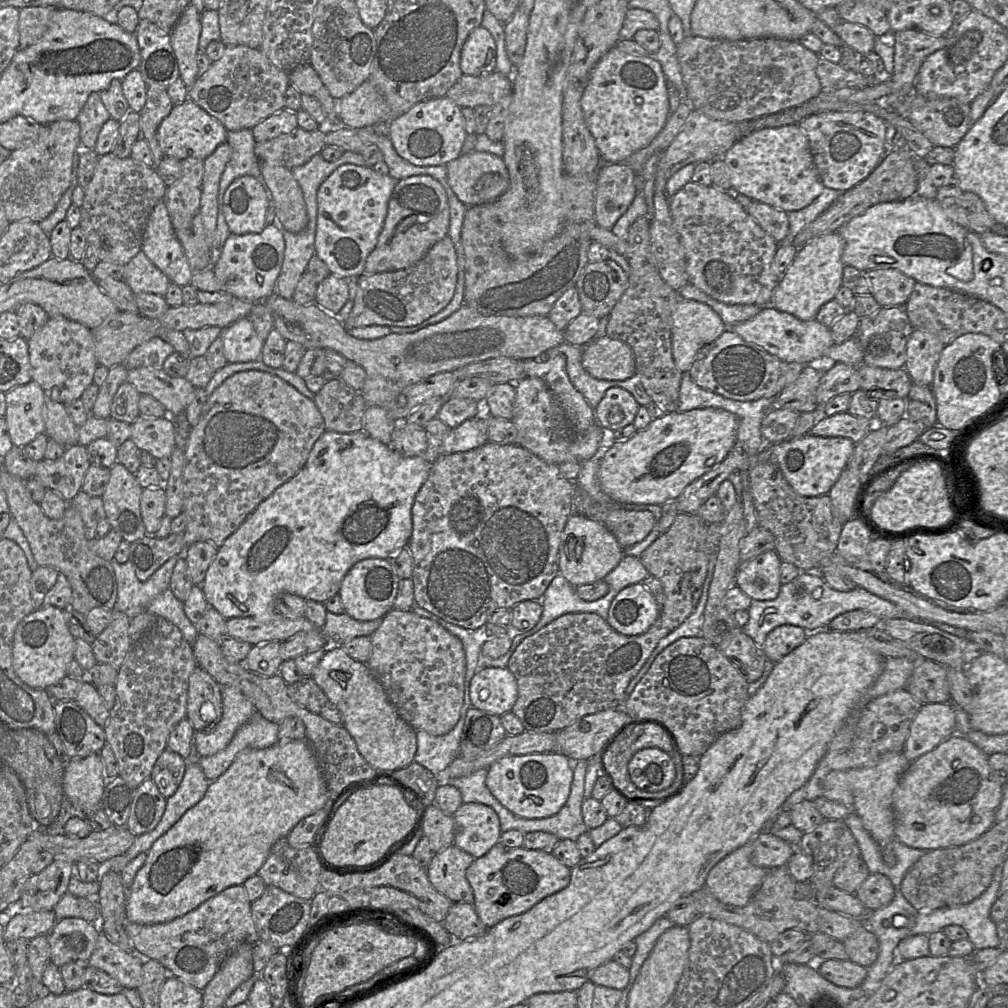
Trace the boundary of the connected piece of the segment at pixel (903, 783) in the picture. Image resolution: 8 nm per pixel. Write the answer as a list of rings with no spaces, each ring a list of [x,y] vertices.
[[[952,734],[949,738],[941,742],[936,748],[911,762],[907,770],[900,778],[899,783],[893,793],[892,803],[894,812],[894,831],[896,839],[898,839],[900,842],[904,843],[909,847],[923,850],[949,848],[967,844],[979,838],[995,824],[996,822],[995,816],[1001,803],[1002,795],[1003,785],[1001,785],[1001,783],[999,783],[994,778],[994,774],[988,763],[988,756],[985,755],[973,743],[971,743],[965,737],[965,735]]]

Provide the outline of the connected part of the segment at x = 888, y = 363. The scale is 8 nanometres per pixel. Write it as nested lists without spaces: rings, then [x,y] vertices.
[[[884,306],[867,317],[860,318],[856,337],[863,350],[863,363],[888,369],[904,368],[906,344],[913,331],[903,306]]]

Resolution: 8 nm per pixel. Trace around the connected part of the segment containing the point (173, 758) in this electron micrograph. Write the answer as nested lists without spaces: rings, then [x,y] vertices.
[[[166,748],[157,758],[150,777],[167,799],[176,792],[185,770],[186,759]]]

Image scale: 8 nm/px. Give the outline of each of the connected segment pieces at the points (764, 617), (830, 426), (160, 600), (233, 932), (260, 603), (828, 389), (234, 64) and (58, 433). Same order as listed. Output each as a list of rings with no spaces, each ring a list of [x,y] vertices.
[[[800,572],[791,582],[781,584],[780,592],[774,600],[753,600],[748,608],[749,619],[742,631],[762,648],[770,631],[784,625],[796,625],[803,629],[827,629],[832,619],[845,612],[861,609],[879,616],[882,620],[892,618],[915,619],[901,607],[855,587],[848,592],[835,590],[826,583],[819,572]]]
[[[840,412],[831,416],[819,415],[809,434],[821,437],[845,437],[858,443],[874,425],[874,420]]]
[[[170,588],[166,589],[148,605],[146,612],[165,618],[179,628],[189,644],[193,644],[199,632],[184,612],[183,602],[178,600]]]
[[[243,885],[226,888],[187,914],[170,922],[141,925],[126,920],[125,932],[144,959],[160,962],[169,975],[203,991],[221,963],[242,943],[259,942],[251,902]]]
[[[475,416],[465,420],[458,427],[449,429],[442,441],[431,441],[425,453],[414,457],[402,456],[390,445],[383,444],[370,437],[363,430],[353,433],[337,433],[325,430],[313,445],[304,467],[262,501],[241,526],[218,548],[218,552],[209,565],[204,581],[201,584],[201,589],[208,604],[228,620],[235,617],[255,617],[273,614],[275,611],[274,600],[281,593],[291,593],[300,596],[304,600],[325,603],[338,593],[344,576],[355,563],[367,558],[388,559],[402,548],[407,548],[412,533],[412,506],[415,496],[426,481],[433,464],[439,457],[468,451],[488,442],[486,416]]]
[[[837,362],[820,379],[816,391],[817,402],[820,407],[839,394],[854,393],[859,389],[858,366]]]
[[[243,45],[226,46],[221,58],[212,62],[208,70],[197,77],[188,90],[188,98],[220,121],[227,131],[238,131],[253,129],[262,120],[284,109],[284,94],[289,86],[289,73],[274,66],[260,49]]]
[[[45,394],[45,434],[49,439],[69,447],[78,443],[78,428],[66,405]]]

